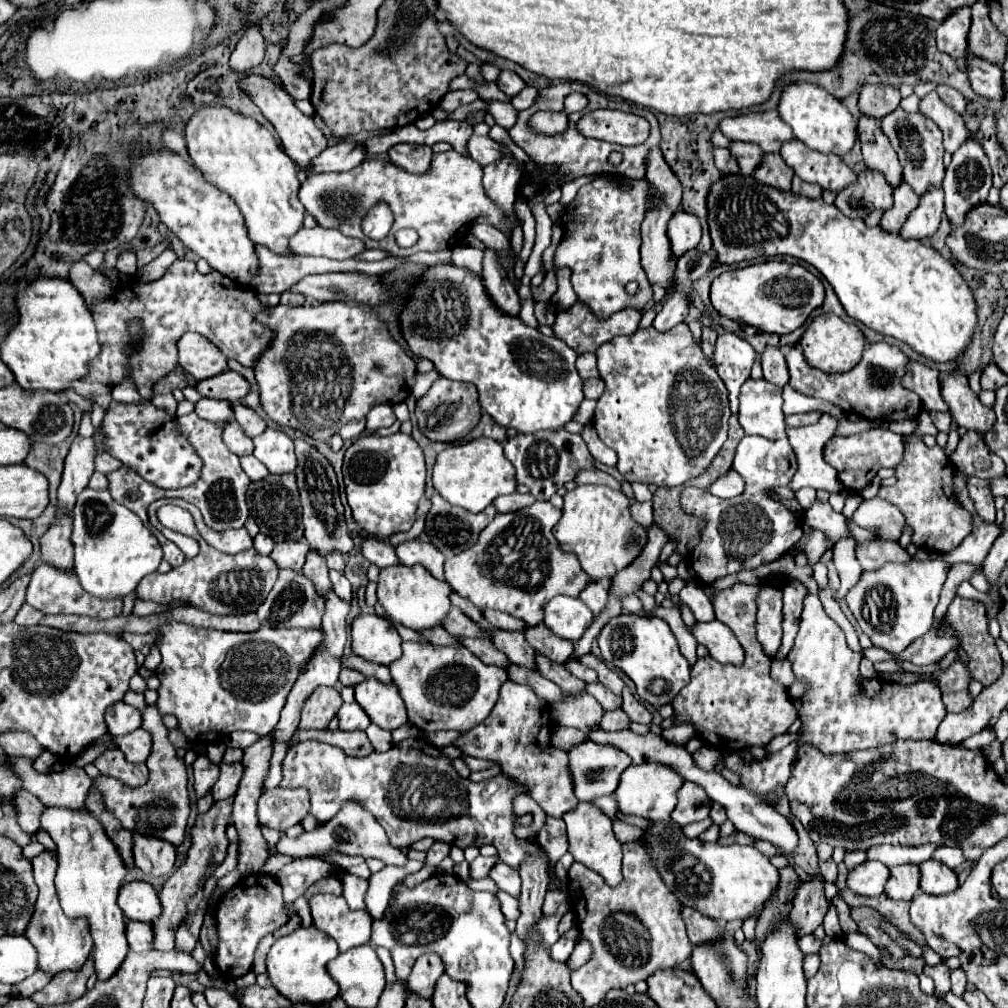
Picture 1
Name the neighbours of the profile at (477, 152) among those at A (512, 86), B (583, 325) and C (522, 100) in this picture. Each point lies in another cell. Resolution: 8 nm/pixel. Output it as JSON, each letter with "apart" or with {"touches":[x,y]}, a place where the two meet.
{"A":"apart","B":"apart","C":"apart"}

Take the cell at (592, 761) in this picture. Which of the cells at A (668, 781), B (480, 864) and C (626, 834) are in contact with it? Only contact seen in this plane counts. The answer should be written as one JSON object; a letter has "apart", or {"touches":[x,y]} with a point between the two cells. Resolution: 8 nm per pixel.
{"A":{"touches":[619,778]},"B":"apart","C":"apart"}

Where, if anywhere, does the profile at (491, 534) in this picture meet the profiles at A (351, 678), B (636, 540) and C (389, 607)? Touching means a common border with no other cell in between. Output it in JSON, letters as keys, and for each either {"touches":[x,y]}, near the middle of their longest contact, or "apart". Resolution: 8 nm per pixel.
{"A":"apart","B":{"touches":[567,552]},"C":{"touches":[449,584]}}

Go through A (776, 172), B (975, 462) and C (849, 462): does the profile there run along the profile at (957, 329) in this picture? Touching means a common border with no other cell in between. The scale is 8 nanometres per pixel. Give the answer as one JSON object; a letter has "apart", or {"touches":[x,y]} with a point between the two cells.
{"A":{"touches":[769,186]},"B":"apart","C":"apart"}

